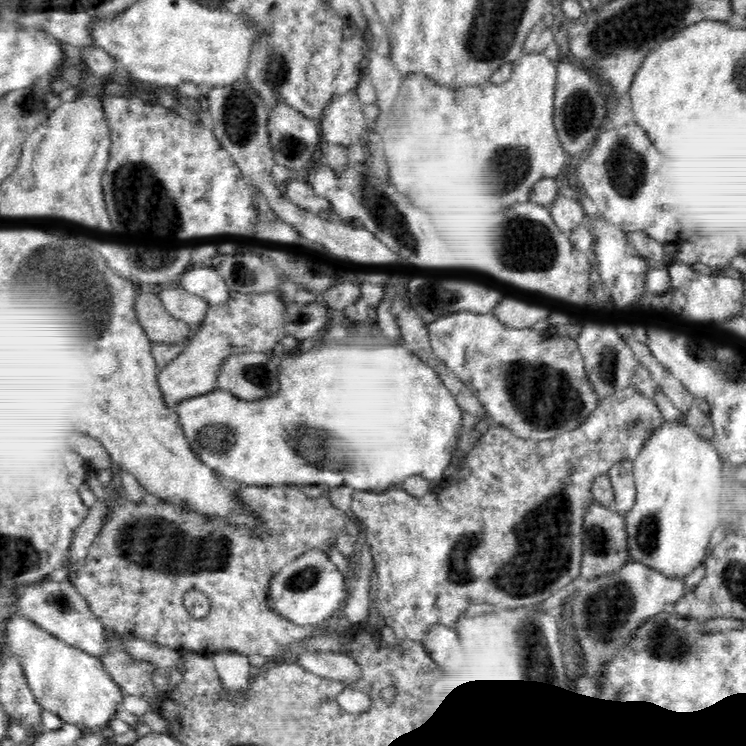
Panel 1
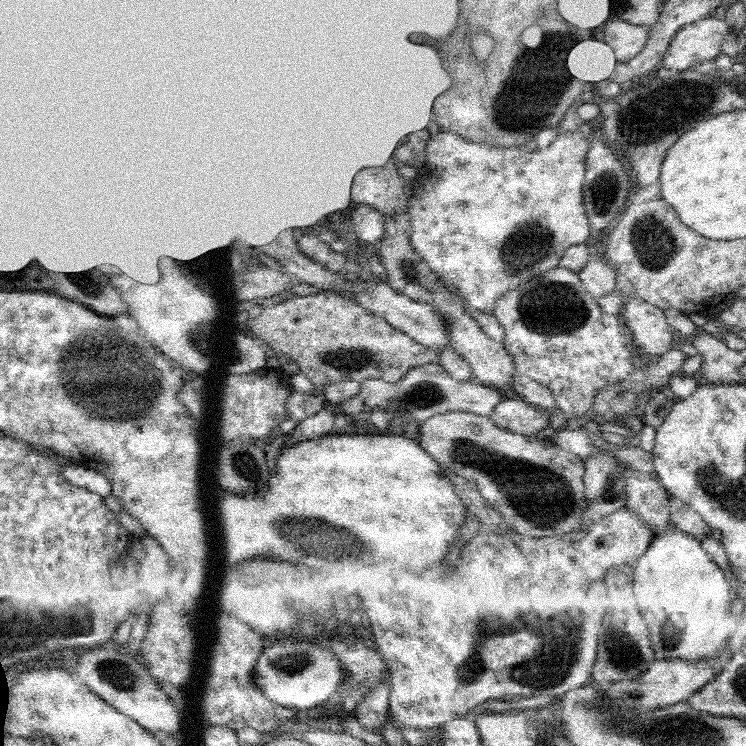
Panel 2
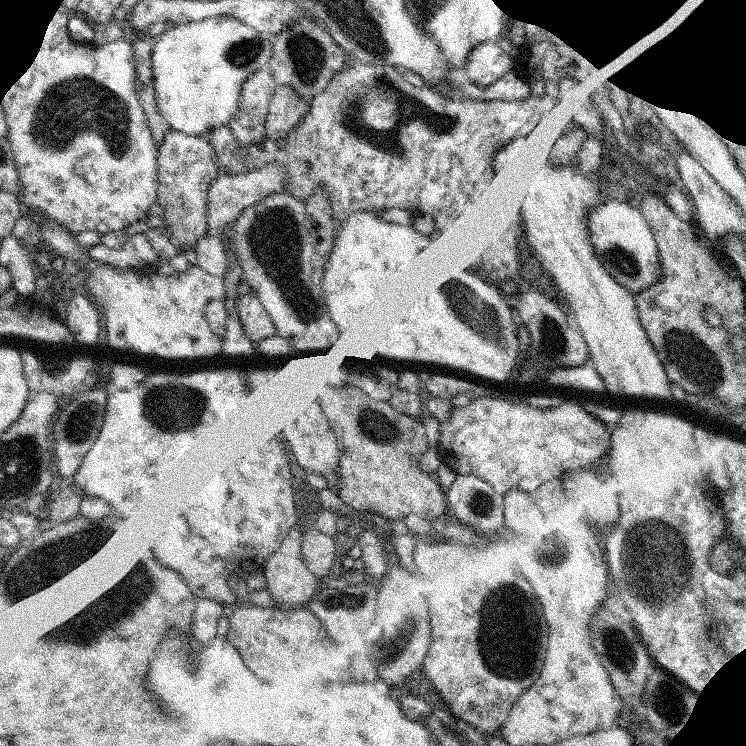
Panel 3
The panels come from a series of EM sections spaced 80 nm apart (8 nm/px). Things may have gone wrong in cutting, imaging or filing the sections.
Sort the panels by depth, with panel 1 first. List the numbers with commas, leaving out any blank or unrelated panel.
1, 2, 3

